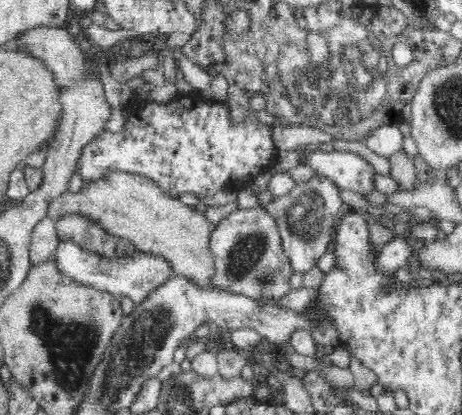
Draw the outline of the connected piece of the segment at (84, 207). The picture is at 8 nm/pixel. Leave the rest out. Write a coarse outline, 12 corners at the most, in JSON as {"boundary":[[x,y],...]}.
{"boundary":[[108,169],[48,204],[210,288],[213,224],[151,178]]}

